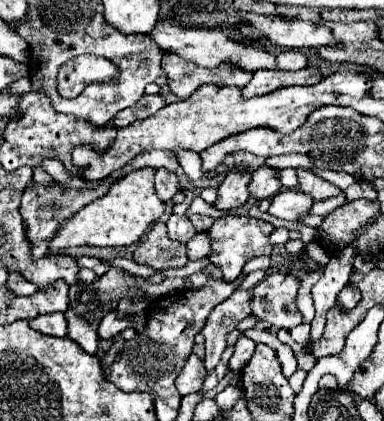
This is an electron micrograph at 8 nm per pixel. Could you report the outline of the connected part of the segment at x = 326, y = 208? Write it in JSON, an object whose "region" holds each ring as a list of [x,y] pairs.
{"region":[[[340,192],[338,196],[334,196],[334,198],[330,198],[330,200],[324,200],[324,202],[316,202],[314,206],[312,206],[312,210],[310,210],[310,214],[318,214],[318,216],[326,216],[326,214],[330,214],[336,206],[342,206],[346,202],[346,194],[344,192]]]}

